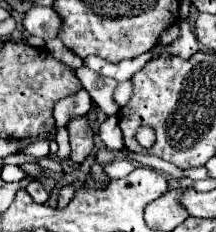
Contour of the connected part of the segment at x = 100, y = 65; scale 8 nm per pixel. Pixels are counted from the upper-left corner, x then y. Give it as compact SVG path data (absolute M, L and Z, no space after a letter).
M154 49L144 53L144 55L140 55L140 57L136 57L136 59L128 59L128 61L122 61L122 63L108 63L108 61L92 55L92 57L86 57L84 63L86 63L86 67L90 67L92 71L96 71L96 73L100 73L104 77L130 79L136 71L140 71L154 57L152 53L154 53Z

